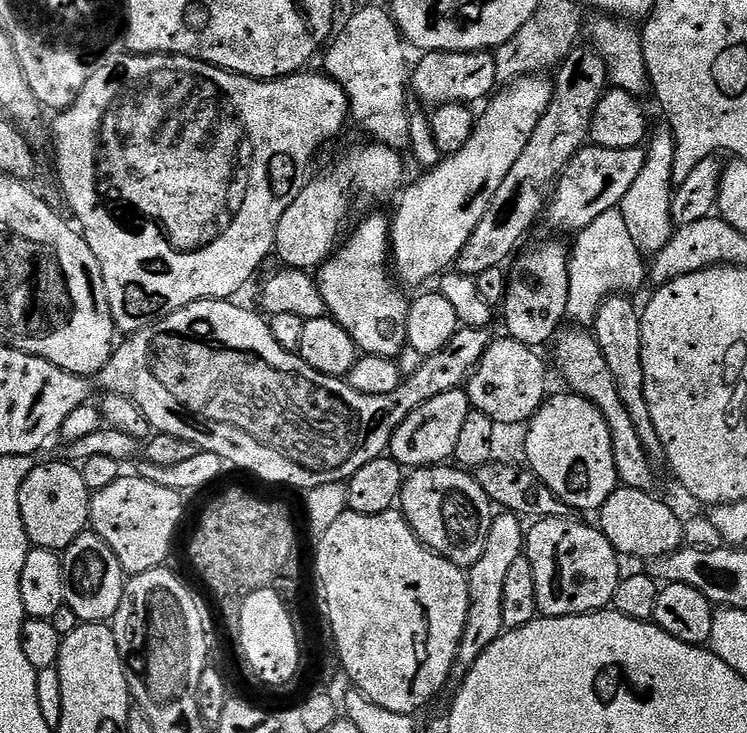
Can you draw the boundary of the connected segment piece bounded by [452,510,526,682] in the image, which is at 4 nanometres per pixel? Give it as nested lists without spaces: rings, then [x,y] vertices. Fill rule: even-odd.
[[[497,511],[492,518],[490,534],[486,534],[486,550],[482,550],[482,558],[478,558],[478,562],[474,562],[466,572],[468,578],[468,593],[470,594],[470,610],[466,614],[466,630],[462,630],[462,642],[458,646],[456,665],[452,667],[452,676],[455,677],[457,681],[463,682],[468,671],[474,666],[474,662],[478,662],[478,658],[482,658],[486,646],[490,646],[506,631],[504,623],[502,622],[502,589],[505,586],[510,566],[514,566],[514,562],[518,562],[518,558],[525,555],[525,552],[525,521],[521,519],[521,517],[514,515],[513,512]]]

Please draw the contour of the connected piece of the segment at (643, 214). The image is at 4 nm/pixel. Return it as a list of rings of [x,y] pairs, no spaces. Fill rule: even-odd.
[[[667,126],[651,133],[646,144],[648,157],[646,166],[638,173],[634,186],[626,191],[618,209],[626,220],[627,229],[634,238],[634,244],[643,254],[655,254],[662,251],[666,242],[670,242],[674,231],[672,222],[672,194],[674,185],[672,183],[672,171],[674,170],[674,150],[676,139],[672,137],[672,131]]]

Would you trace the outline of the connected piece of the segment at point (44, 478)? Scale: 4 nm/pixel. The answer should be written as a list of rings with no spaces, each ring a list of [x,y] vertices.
[[[61,460],[53,464],[40,464],[37,468],[36,465],[29,467],[18,494],[18,510],[22,514],[22,526],[31,547],[62,554],[74,538],[89,531],[92,491],[86,486],[86,478],[82,478],[79,467]]]

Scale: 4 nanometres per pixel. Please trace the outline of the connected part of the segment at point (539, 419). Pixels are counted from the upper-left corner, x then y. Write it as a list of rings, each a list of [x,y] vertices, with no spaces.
[[[549,395],[528,421],[523,459],[569,509],[595,513],[620,484],[614,466],[614,442],[598,406],[581,396],[567,395]]]

